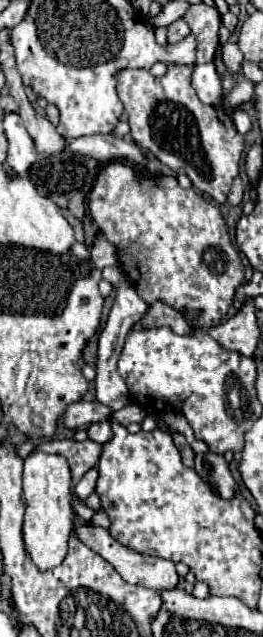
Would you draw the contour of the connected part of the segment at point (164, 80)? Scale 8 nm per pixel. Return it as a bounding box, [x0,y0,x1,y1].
[118,65,244,203]

